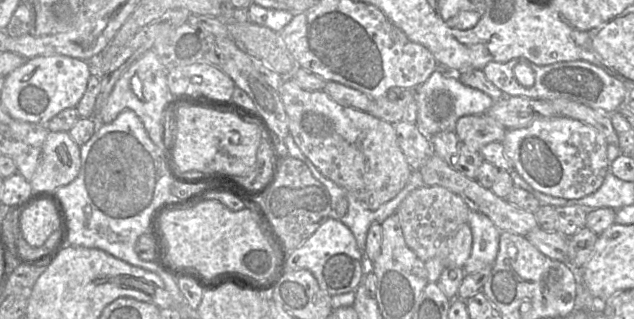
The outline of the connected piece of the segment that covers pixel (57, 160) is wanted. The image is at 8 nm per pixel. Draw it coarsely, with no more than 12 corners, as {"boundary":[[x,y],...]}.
{"boundary":[[50,131],[30,184],[56,190],[80,171],[80,145]]}

